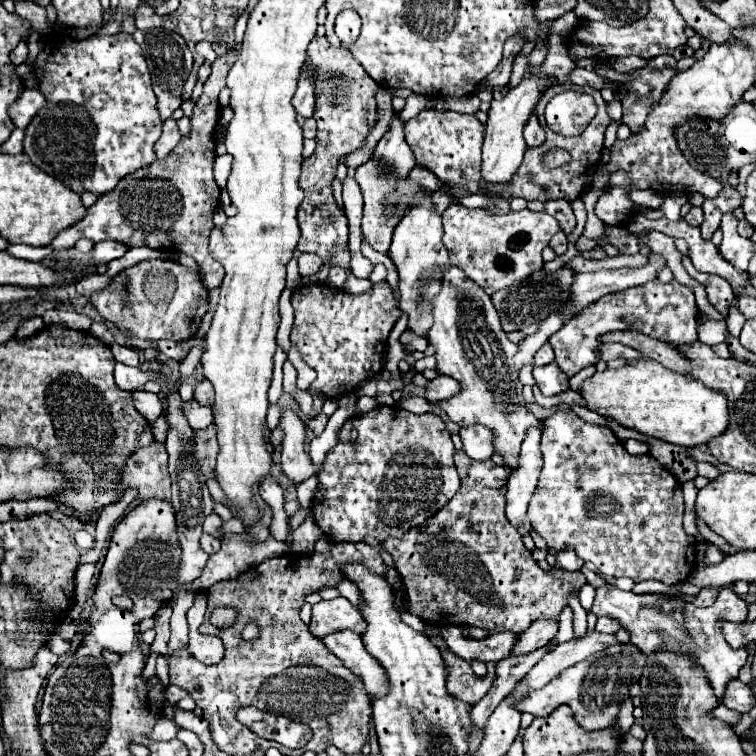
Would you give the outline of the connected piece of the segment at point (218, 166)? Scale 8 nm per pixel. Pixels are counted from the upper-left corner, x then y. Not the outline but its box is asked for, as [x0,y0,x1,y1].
[214,154,232,188]

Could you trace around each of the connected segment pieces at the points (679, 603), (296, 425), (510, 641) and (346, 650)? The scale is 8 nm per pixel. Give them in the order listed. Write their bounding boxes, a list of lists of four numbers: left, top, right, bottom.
[[592,584,692,658],[280,410,316,486],[444,626,516,662],[322,630,388,700]]

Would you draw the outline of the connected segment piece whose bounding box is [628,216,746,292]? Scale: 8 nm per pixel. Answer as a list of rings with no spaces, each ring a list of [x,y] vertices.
[[[638,216],[634,224],[628,226],[634,234],[642,232],[642,228],[648,230],[658,230],[664,232],[668,236],[676,236],[676,238],[684,238],[690,246],[690,256],[692,256],[692,264],[696,266],[696,270],[700,272],[710,272],[710,274],[718,274],[722,278],[726,278],[732,288],[736,292],[744,290],[746,284],[746,276],[742,276],[740,270],[736,270],[732,264],[728,264],[716,250],[716,246],[710,240],[704,240],[700,236],[700,228],[694,228],[686,222],[670,222],[666,218],[662,220],[646,220],[644,216]]]

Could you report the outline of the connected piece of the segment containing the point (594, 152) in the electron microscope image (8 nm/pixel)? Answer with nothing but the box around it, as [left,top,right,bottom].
[496,86,612,202]

